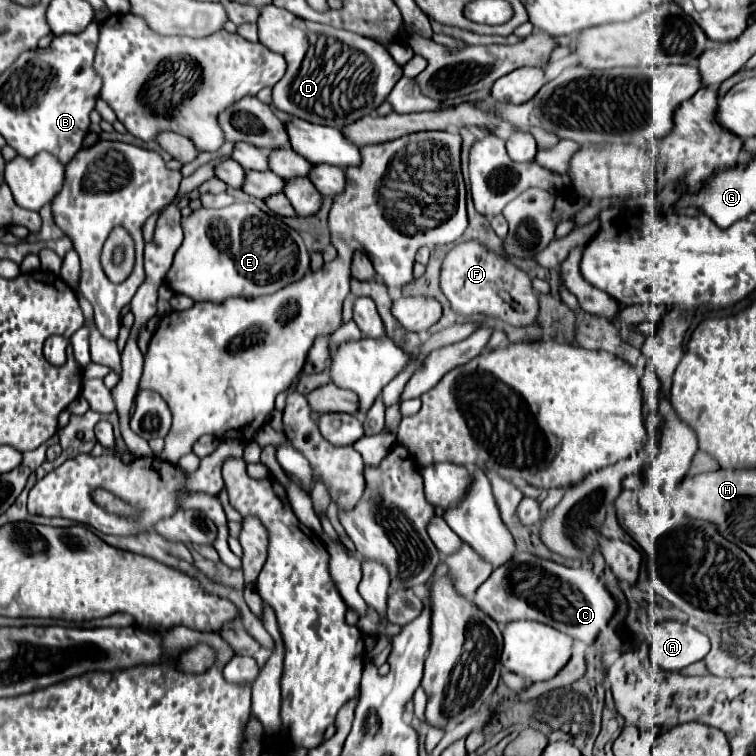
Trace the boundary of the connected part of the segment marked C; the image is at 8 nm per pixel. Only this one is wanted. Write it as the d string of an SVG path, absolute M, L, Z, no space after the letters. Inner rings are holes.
M517 552L513 560L493 570L477 590L473 604L499 626L515 620L535 620L583 642L593 642L617 610L615 598L591 570L573 570L527 552Z

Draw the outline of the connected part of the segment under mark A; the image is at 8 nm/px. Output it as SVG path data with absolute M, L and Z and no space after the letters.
M675 620L653 624L649 628L649 644L653 662L671 672L703 660L711 648L705 634Z

